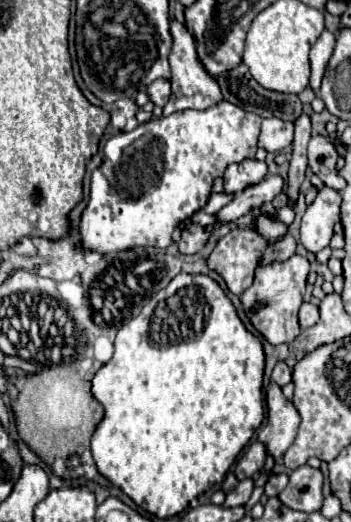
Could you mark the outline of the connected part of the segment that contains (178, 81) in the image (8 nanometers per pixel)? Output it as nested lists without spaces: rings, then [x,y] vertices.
[[[170,17],[170,35],[172,35],[172,49],[170,49],[168,61],[170,61],[170,71],[172,71],[172,77],[170,77],[172,95],[164,107],[162,117],[168,117],[176,111],[186,111],[186,109],[208,109],[208,107],[216,105],[216,101],[222,101],[218,83],[204,71],[204,67],[200,67],[192,35],[174,17]]]

